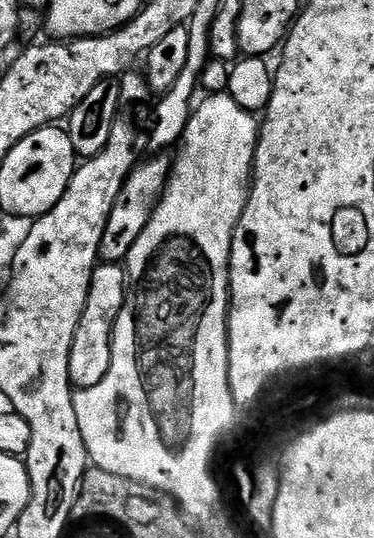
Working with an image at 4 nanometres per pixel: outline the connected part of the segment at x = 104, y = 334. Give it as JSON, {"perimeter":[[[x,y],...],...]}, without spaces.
{"perimeter":[[[123,264],[95,265],[89,286],[89,298],[85,302],[85,314],[77,322],[77,334],[73,334],[73,346],[69,350],[69,378],[76,389],[97,386],[109,374],[111,365],[111,335],[117,318],[125,306],[127,297],[127,270]]]}

